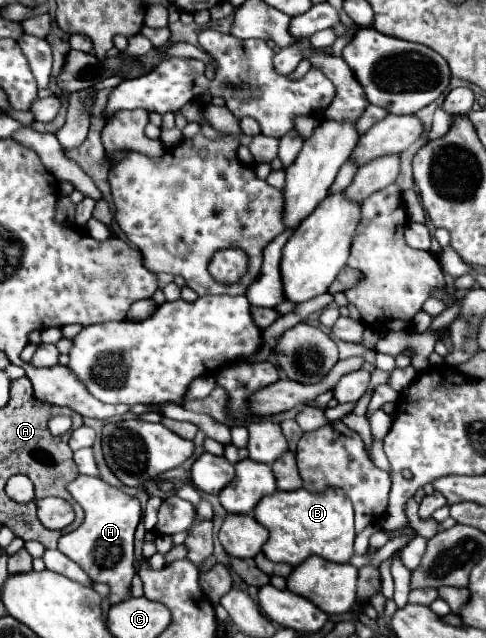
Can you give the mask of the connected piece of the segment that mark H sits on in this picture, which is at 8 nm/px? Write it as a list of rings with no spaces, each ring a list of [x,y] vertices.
[[[79,475],[69,491],[73,499],[83,507],[85,519],[79,529],[59,537],[59,551],[75,561],[93,581],[109,585],[109,605],[121,603],[131,593],[131,579],[135,575],[135,555],[133,555],[133,535],[141,521],[139,499],[111,487],[99,477]]]

